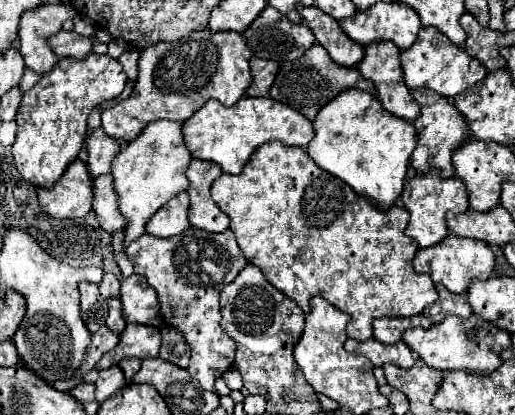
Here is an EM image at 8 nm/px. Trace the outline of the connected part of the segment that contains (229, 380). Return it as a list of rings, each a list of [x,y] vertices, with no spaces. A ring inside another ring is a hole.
[[[229,367],[229,369],[225,371],[223,379],[225,379],[225,383],[227,383],[229,389],[237,389],[237,391],[241,391],[243,383],[241,383],[241,375],[239,375],[239,371],[237,371],[235,367]]]

